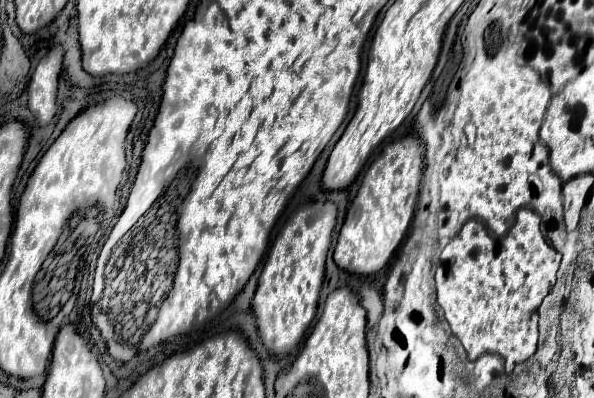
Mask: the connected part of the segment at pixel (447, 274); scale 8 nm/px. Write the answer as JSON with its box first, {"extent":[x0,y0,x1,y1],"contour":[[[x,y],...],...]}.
{"extent":[436,208,560,366],"contour":[[[520,208],[516,224],[502,238],[492,238],[478,220],[468,220],[462,230],[448,242],[442,250],[440,266],[436,270],[436,294],[438,306],[444,310],[452,334],[460,340],[468,352],[468,360],[476,360],[482,354],[498,354],[508,366],[528,360],[536,352],[538,340],[538,306],[556,282],[556,270],[560,264],[560,254],[546,244],[540,232],[540,216],[528,208]]]}

